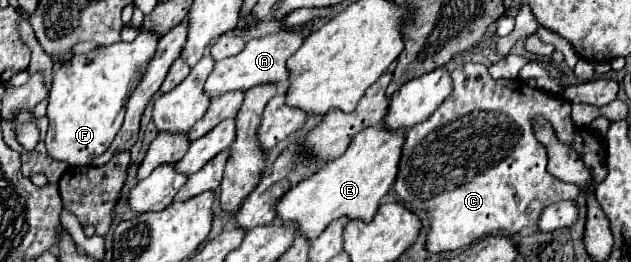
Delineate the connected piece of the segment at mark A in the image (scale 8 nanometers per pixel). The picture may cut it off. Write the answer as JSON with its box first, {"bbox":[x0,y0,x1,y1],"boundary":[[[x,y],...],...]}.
{"bbox":[205,26,309,98],"boundary":[[[301,26],[295,30],[285,30],[285,32],[277,32],[265,38],[253,38],[247,42],[245,50],[237,56],[231,56],[227,60],[215,62],[213,72],[209,74],[207,82],[205,82],[205,94],[209,98],[217,98],[223,96],[225,92],[231,90],[249,90],[251,86],[257,84],[267,84],[267,82],[277,82],[277,84],[285,84],[287,82],[287,58],[301,46],[301,42],[305,40],[305,36],[309,34],[309,26]]]}

